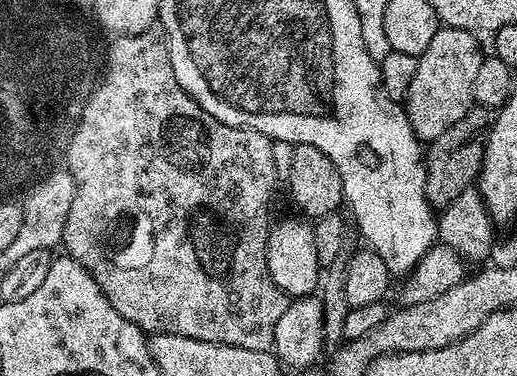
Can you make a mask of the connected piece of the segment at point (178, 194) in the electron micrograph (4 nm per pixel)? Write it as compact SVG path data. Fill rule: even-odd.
M154 26L149 31L140 32L134 36L117 36L116 39L117 49L113 53L113 68L109 68L109 80L105 80L105 88L101 88L101 92L97 92L97 96L93 96L93 104L89 104L89 112L85 112L80 131L77 132L76 140L73 140L71 150L68 153L67 167L70 174L73 175L73 181L77 184L77 193L71 204L71 214L67 216L67 226L63 228L61 244L64 251L72 260L79 262L79 266L87 269L91 278L95 278L95 282L99 286L99 290L103 290L107 302L111 302L111 306L115 306L115 310L119 310L119 314L123 314L123 318L127 318L127 322L139 326L141 331L146 334L179 334L187 338L199 338L203 342L219 342L227 346L239 346L247 350L268 352L273 346L275 326L279 323L279 317L283 315L287 303L285 292L279 290L279 286L275 286L275 282L267 270L267 242L271 231L269 203L273 200L273 187L277 188L279 184L275 174L274 155L272 154L274 141L261 132L256 132L250 128L227 126L223 122L219 122L219 118L211 118L211 114L207 114L207 110L203 110L203 106L199 106L199 102L195 102L195 98L191 98L191 94L187 94L187 90L183 90L183 86L179 86L179 82L175 78L175 70L171 66L169 45L160 27Z

